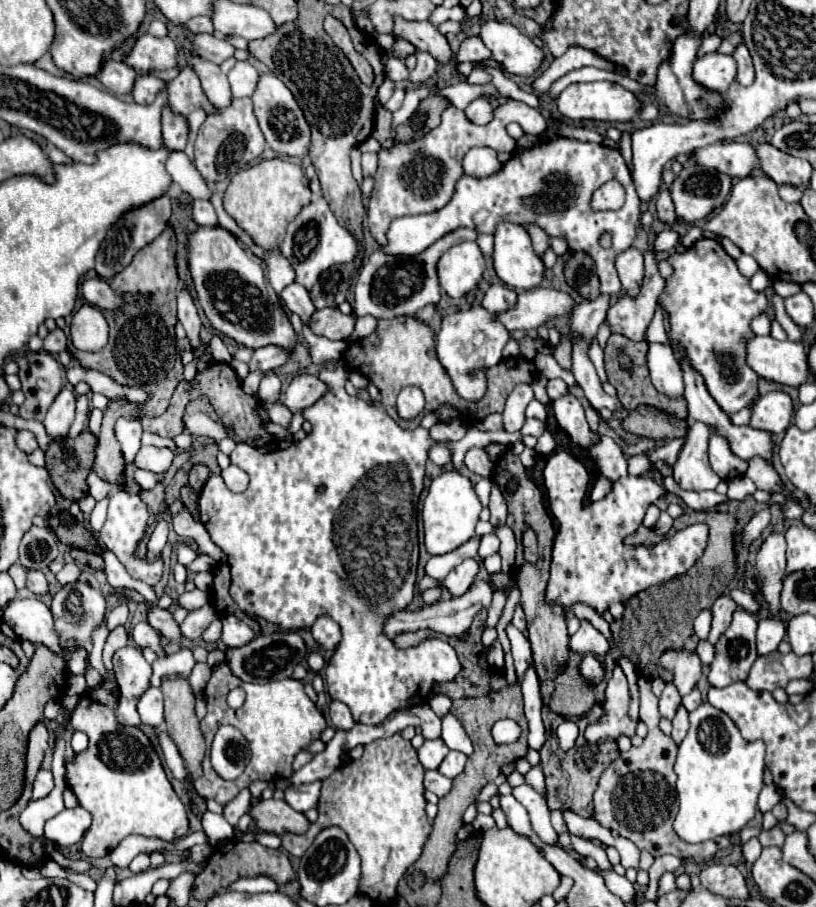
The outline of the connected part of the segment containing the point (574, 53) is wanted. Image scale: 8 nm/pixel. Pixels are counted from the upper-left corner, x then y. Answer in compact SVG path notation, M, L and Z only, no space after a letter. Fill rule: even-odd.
M571 47L571 49L567 49L565 55L553 59L553 63L549 65L549 69L541 77L535 79L533 87L537 91L545 91L545 89L549 89L549 85L553 81L557 81L559 77L563 77L565 73L569 73L573 69L581 69L585 65L593 65L593 67L601 67L601 69L615 71L615 65L611 61L605 61L603 57L595 55L593 51L587 51L583 47Z

